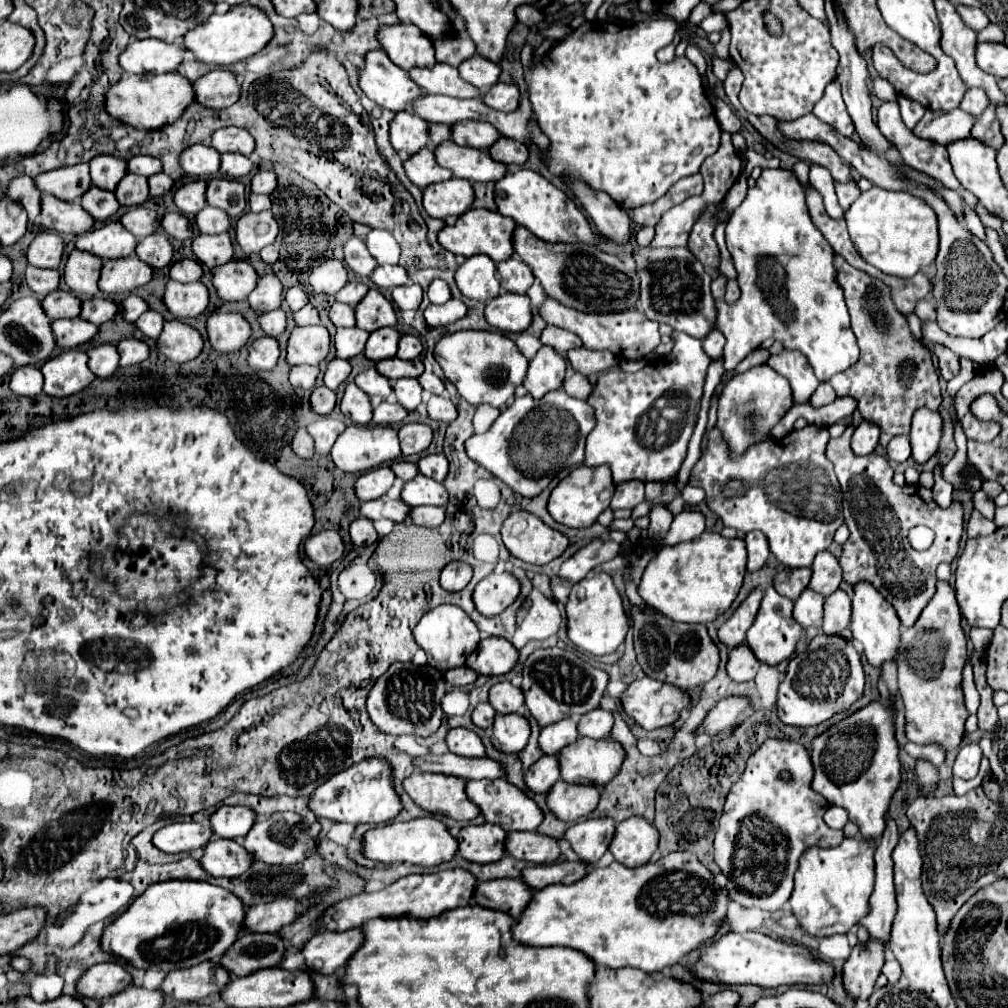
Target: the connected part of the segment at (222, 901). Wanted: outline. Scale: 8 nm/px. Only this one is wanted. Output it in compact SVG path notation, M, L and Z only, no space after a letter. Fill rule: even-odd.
M163 881L151 885L141 897L137 897L125 913L121 913L103 933L101 947L115 959L123 959L139 969L155 969L169 973L171 969L191 967L203 961L221 959L223 953L239 939L243 933L245 905L231 891L211 885L207 881Z

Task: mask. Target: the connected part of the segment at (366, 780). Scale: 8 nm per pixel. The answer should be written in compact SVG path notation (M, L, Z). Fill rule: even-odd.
M369 757L369 759L363 759L361 763L355 763L349 769L333 775L329 781L325 781L311 795L309 809L317 817L327 817L327 819L341 821L341 823L377 825L377 823L385 823L385 821L395 819L401 813L403 803L393 787L391 763L381 757Z

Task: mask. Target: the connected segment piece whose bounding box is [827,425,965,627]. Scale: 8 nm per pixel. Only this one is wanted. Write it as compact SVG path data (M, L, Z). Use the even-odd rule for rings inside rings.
M849 425L845 429L845 433L837 439L831 439L827 445L827 457L833 461L835 465L835 473L841 481L841 491L843 491L843 513L845 513L845 525L851 531L849 541L843 545L843 555L839 559L841 569L843 569L843 579L849 585L855 585L859 581L871 581L881 595L895 607L901 623L905 627L911 627L917 617L921 615L923 607L931 601L931 597L935 595L935 585L911 585L911 583L923 583L923 581L935 581L935 569L939 563L951 563L957 555L959 555L959 543L961 543L961 535L965 531L965 515L963 515L963 505L953 499L953 503L943 509L937 505L937 501L933 499L933 491L923 487L923 485L897 485L893 483L893 469L889 467L887 459L879 457L877 453L869 455L869 457L857 457L853 453L853 449L849 447L849 439L851 439L851 431L855 427ZM917 525L925 525L935 533L935 541L929 549L925 551L917 551L911 547L907 533L917 527Z

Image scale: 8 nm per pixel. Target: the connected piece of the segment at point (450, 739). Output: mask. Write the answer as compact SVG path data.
M455 727L447 733L447 745L449 751L463 757L485 757L485 747L481 743L481 737L465 727Z

